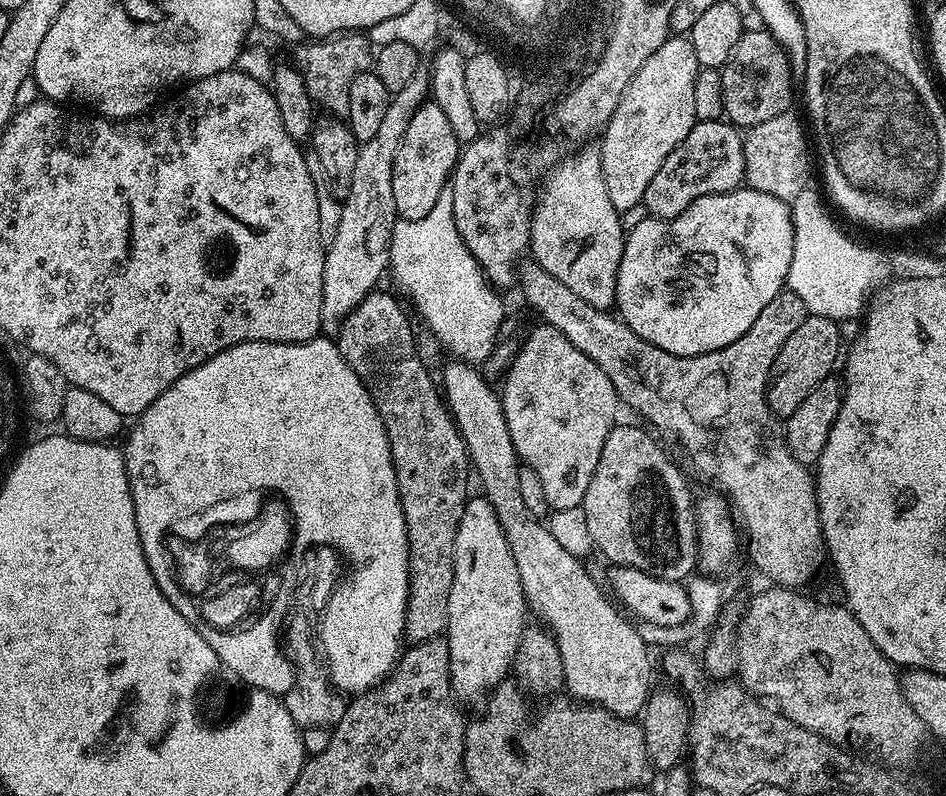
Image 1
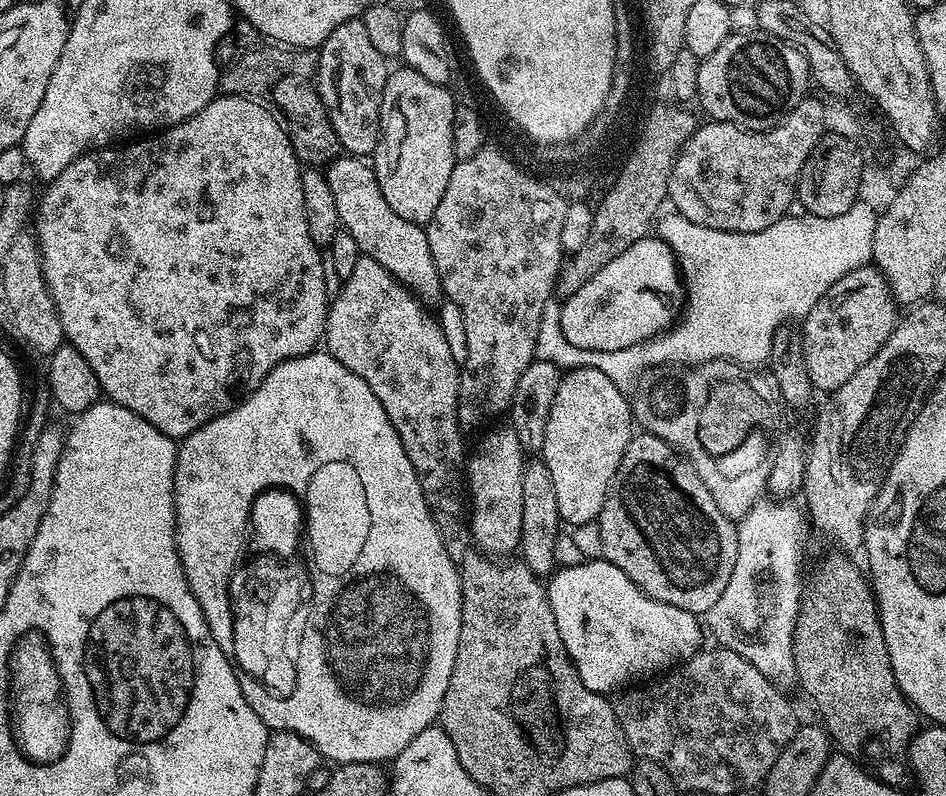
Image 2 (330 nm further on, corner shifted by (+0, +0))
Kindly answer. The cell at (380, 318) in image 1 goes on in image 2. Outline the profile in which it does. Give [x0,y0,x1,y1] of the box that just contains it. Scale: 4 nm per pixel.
[322,255,473,562]

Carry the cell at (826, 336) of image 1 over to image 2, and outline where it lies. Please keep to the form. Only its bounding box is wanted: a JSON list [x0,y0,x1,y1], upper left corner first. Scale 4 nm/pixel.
[802,263,898,394]

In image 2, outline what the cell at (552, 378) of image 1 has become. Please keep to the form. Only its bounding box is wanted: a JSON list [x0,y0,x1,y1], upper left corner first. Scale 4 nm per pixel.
[542,368,634,525]

